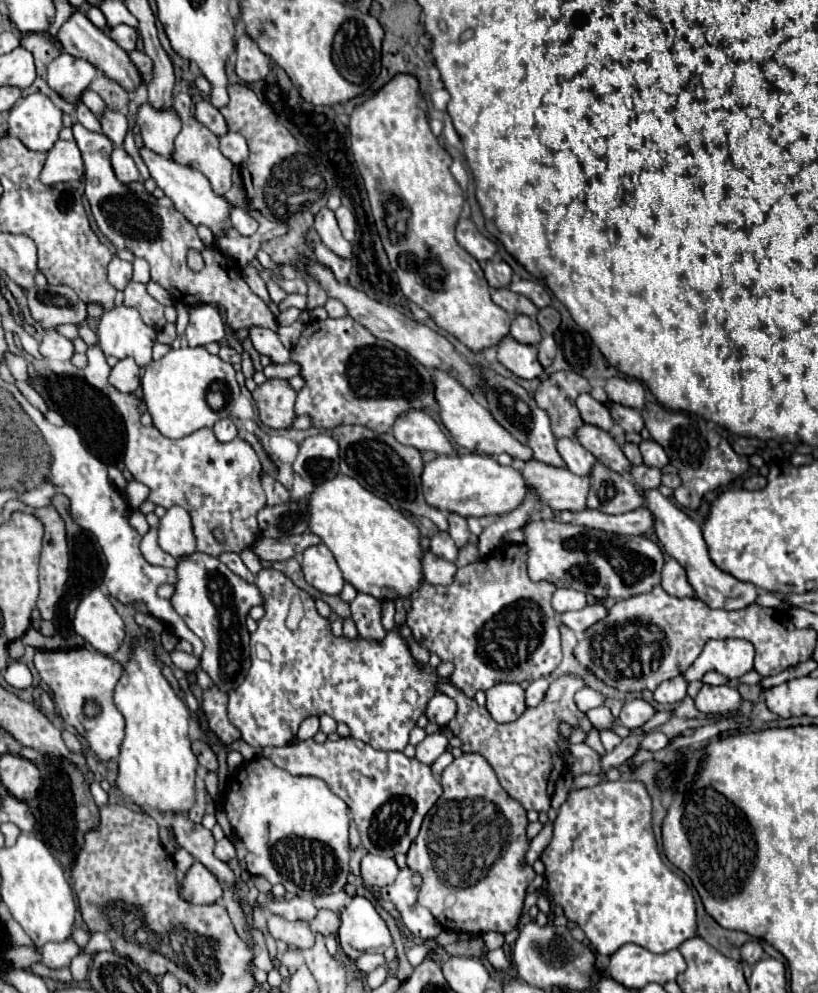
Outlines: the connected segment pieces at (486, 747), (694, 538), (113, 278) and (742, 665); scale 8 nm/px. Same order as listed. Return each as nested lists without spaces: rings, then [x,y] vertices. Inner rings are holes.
[[[567,673],[551,681],[545,701],[541,701],[539,707],[527,709],[519,719],[511,723],[497,723],[487,713],[485,707],[479,707],[475,699],[467,697],[459,687],[451,683],[439,683],[439,691],[445,695],[451,695],[457,701],[457,715],[449,723],[449,729],[455,737],[463,741],[465,753],[481,753],[493,771],[499,777],[501,787],[517,799],[525,809],[535,811],[547,811],[551,807],[551,797],[555,793],[555,785],[563,775],[565,763],[561,757],[559,739],[559,721],[567,721],[573,727],[577,727],[577,721],[583,717],[583,713],[577,709],[573,695],[585,687],[585,681]]]
[[[657,489],[651,491],[643,491],[647,497],[647,507],[653,511],[655,517],[655,533],[663,545],[663,551],[669,553],[671,557],[675,557],[687,571],[689,583],[695,589],[695,595],[705,601],[707,605],[713,605],[713,609],[743,609],[745,605],[755,603],[757,599],[757,587],[745,581],[735,579],[731,573],[721,571],[709,557],[707,551],[707,543],[703,539],[701,527],[687,515],[683,513],[675,503],[671,503],[667,497],[663,497]]]
[[[113,255],[111,263],[109,263],[109,283],[115,289],[123,291],[129,281],[131,281],[131,263],[121,261],[117,255]]]
[[[711,639],[705,643],[701,655],[683,675],[687,681],[697,681],[707,671],[717,671],[729,679],[739,679],[741,675],[753,669],[753,657],[755,649],[753,645],[749,645],[749,641]]]

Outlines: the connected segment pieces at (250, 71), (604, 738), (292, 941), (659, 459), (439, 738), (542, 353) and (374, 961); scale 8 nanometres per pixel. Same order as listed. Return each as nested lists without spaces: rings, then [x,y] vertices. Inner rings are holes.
[[[243,35],[237,39],[237,75],[245,83],[255,83],[259,79],[265,79],[269,73],[269,57],[257,47],[257,43]]]
[[[601,731],[601,743],[605,747],[605,751],[613,751],[619,743],[621,743],[621,737],[615,733],[615,731]]]
[[[269,915],[267,927],[275,939],[287,943],[289,947],[307,949],[307,947],[313,947],[315,943],[315,935],[309,929],[307,921],[285,921],[283,917]]]
[[[643,441],[639,447],[641,447],[643,461],[645,461],[647,467],[663,469],[669,463],[669,457],[667,457],[665,449],[659,443],[655,443],[655,441]]]
[[[433,733],[427,735],[419,745],[417,745],[417,759],[425,765],[431,765],[445,749],[449,747],[449,739],[443,733]]]
[[[547,335],[547,337],[543,337],[543,341],[537,347],[539,347],[539,363],[547,369],[555,359],[555,351],[557,351],[555,339],[551,335]]]
[[[363,953],[359,955],[359,959],[355,961],[355,965],[363,971],[363,973],[369,973],[377,967],[383,967],[385,965],[385,957],[383,955],[371,955],[371,953]]]

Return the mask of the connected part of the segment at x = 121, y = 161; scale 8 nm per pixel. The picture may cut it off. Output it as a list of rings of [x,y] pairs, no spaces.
[[[115,147],[113,153],[111,153],[111,167],[115,171],[115,177],[121,181],[121,183],[133,183],[133,181],[139,181],[139,171],[133,163],[133,159],[125,153],[125,149],[121,147]]]

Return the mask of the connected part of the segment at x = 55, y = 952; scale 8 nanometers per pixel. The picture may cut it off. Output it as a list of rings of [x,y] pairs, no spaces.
[[[73,941],[45,943],[43,945],[43,963],[51,969],[61,969],[61,967],[67,967],[77,953],[79,953],[79,947]]]

